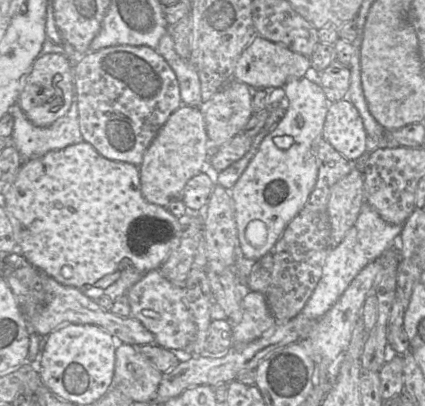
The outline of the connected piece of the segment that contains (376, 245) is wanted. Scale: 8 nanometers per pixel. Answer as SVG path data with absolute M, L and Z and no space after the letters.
M364 202L357 220L344 239L336 247L329 250L322 275L301 313L309 319L316 320L323 316L367 264L379 258L388 248L394 246L396 241L399 240L398 236L401 235L402 228L403 224L396 225L384 221L375 209Z

